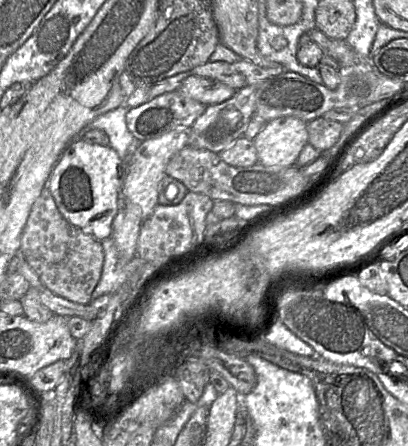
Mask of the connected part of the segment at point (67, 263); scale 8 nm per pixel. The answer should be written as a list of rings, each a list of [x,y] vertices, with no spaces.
[[[48,187],[34,202],[21,235],[19,252],[42,284],[55,295],[87,305],[102,274],[104,251],[101,241],[71,225],[59,212]]]

